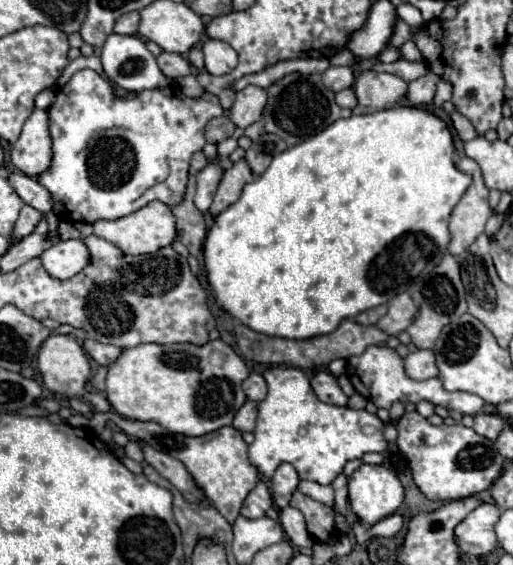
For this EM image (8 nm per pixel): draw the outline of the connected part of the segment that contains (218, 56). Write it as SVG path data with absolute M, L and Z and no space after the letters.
M208 39L202 45L202 51L206 59L206 69L212 75L226 75L238 65L238 53L226 41Z

